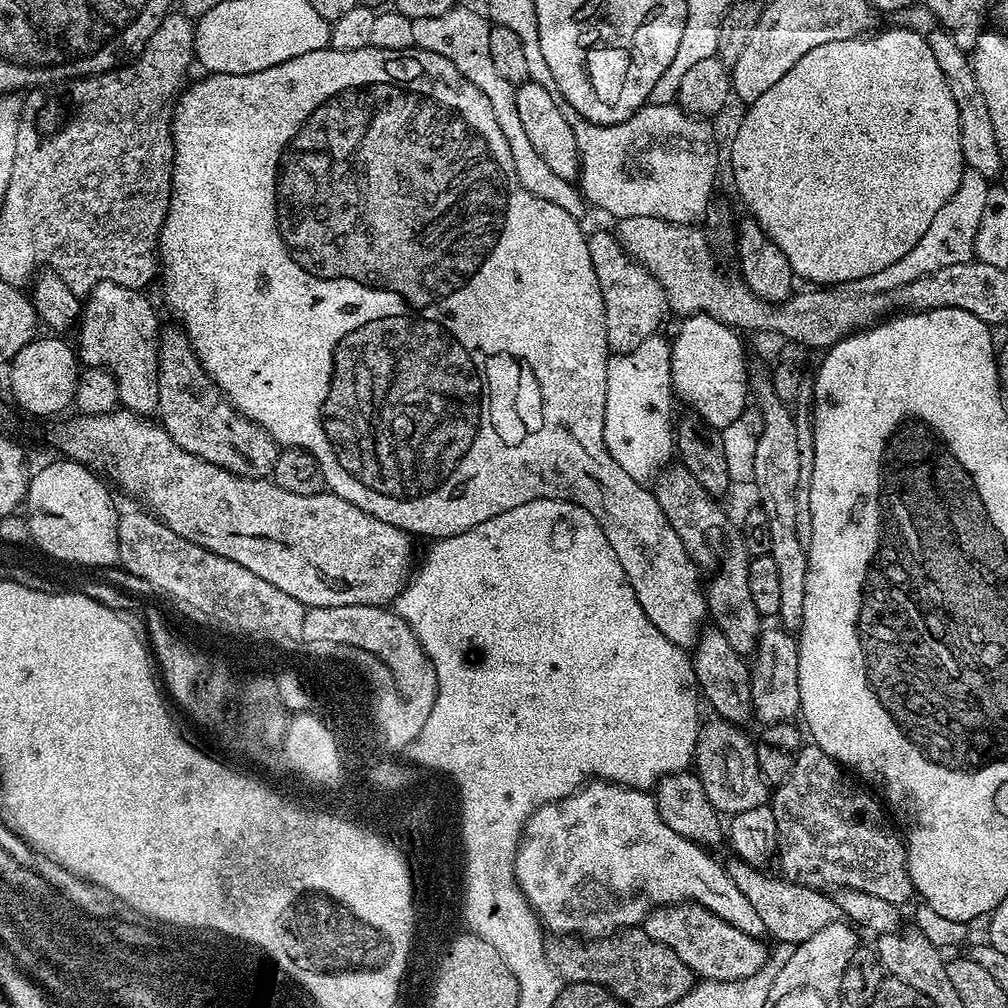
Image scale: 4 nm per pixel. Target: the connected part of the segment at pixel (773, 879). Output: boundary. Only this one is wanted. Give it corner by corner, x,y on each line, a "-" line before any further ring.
739,858
727,861
726,867
730,878
734,878
734,886
738,886
742,894
746,894
746,899
750,901
750,906
754,906
758,918
762,918
765,933
788,944
787,946
800,944
806,938
818,934
822,926
830,926
841,919
840,908
827,891
808,888
776,874
766,876
759,867

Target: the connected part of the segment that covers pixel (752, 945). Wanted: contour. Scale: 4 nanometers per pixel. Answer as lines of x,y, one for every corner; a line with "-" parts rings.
700,904
657,906
644,917
642,927
645,934
666,945
701,981
730,982
750,978
750,974
766,964
764,948
757,937
742,934
742,930
730,926
730,922
718,918

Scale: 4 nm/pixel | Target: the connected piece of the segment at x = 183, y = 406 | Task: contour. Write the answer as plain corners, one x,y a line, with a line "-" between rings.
161,327
158,354
158,409
159,423
190,454
251,480
271,477
274,462
281,449
272,435
260,424
242,415
224,395
224,391
206,374
196,357
183,328

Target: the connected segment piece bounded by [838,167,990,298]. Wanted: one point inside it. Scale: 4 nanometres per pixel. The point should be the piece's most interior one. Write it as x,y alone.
949,241

